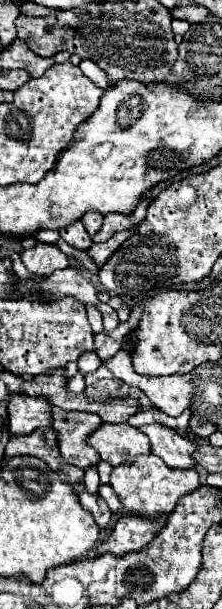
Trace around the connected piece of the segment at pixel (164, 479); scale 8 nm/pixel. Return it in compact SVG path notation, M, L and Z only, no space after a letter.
M138 456L138 460L132 466L118 466L112 470L110 486L118 494L124 510L128 514L138 514L146 518L158 518L168 516L178 500L194 490L200 488L200 478L196 470L174 470L168 468L158 456Z

